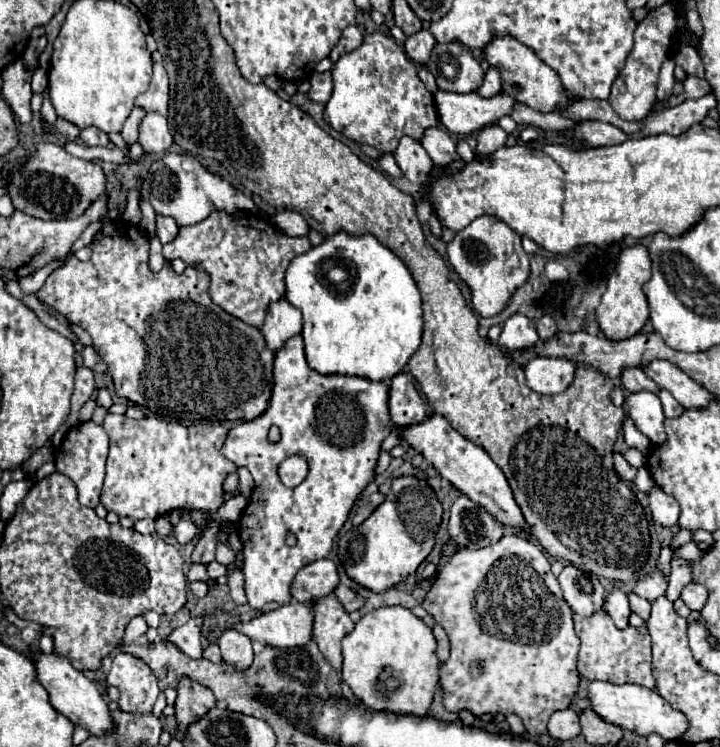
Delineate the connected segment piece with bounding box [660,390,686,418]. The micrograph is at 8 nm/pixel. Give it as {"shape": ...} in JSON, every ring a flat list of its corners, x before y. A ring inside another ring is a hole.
{"shape":[[662,390,662,392,660,392,660,400,662,400,664,412,666,412,666,416,668,416,668,418,682,416,682,414,684,414,684,410,686,410,686,408,684,408,680,402,676,402,676,400,674,400,674,396,672,396,670,392,666,392,666,390]]}

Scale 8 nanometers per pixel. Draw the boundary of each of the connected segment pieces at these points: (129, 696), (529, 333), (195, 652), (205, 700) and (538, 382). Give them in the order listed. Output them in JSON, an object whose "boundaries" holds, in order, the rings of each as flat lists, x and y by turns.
{"boundaries":[[[118,652,114,656,106,684,120,690,120,710,134,714,148,714,160,692,156,676,148,664,136,656,128,656,126,652]],[[512,314,498,338,498,344,506,350,516,350,516,348,532,348,532,344,538,344,538,332,534,320,526,318,524,314]],[[202,616,190,618,184,626,172,630,166,640,180,648,190,658,202,658,202,642,200,642,200,630,202,630]],[[188,676,180,678,180,684,176,688,176,722,178,726,188,726,200,716,204,716,210,708,216,706,216,698,210,688,204,688,202,684,196,684,194,680,188,680]],[[536,356,526,366,528,386,540,394,564,392,574,380,576,366,566,358]]]}

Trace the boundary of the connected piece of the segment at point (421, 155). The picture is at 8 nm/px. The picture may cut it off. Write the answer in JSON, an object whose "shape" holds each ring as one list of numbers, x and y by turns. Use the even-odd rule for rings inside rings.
{"shape":[[402,136,400,144,394,152,394,158,396,158,400,170,404,172,404,176,416,184,424,184,434,166,432,158,424,150,424,146,418,140,412,140,412,136]]}

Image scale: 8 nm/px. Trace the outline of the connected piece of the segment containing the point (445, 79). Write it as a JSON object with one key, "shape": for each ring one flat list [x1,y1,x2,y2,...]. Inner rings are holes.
{"shape":[[460,42,436,44,428,68,434,74,438,88,444,92,478,92,484,82,484,68,478,58]]}

